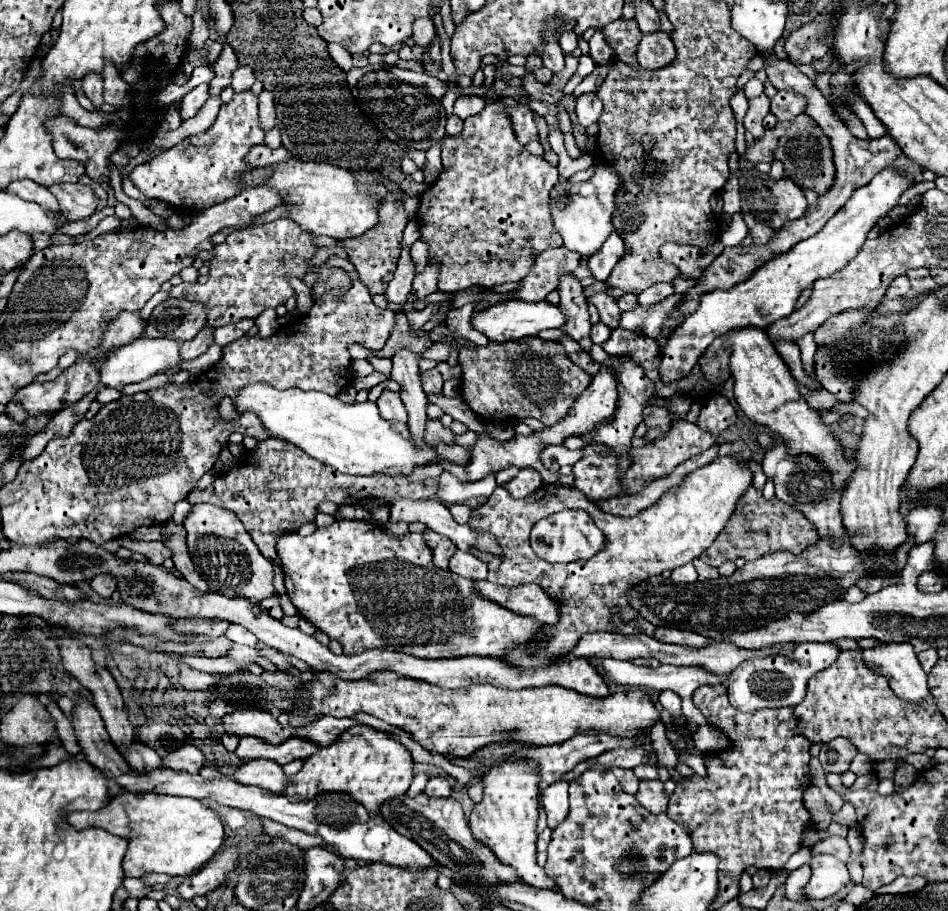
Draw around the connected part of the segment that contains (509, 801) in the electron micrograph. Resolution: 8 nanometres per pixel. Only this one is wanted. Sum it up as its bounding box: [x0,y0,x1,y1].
[469,760,555,888]

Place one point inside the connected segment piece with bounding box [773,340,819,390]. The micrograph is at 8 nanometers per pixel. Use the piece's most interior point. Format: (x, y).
(787, 350)

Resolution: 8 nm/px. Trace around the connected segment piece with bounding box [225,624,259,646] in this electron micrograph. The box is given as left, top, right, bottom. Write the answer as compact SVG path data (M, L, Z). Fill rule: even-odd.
M231 624L227 634L225 634L229 640L233 642L239 642L239 644L247 644L247 646L255 646L259 640L253 636L253 632L249 632L247 628L241 628L241 626L235 626Z

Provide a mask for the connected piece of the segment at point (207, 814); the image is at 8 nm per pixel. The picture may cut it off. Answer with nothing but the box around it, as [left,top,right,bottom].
[69,790,223,878]

